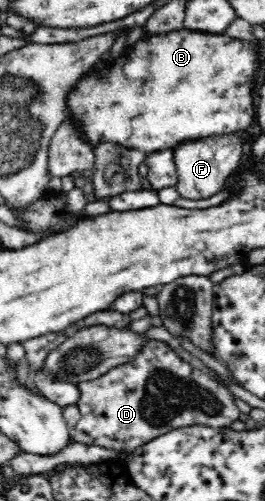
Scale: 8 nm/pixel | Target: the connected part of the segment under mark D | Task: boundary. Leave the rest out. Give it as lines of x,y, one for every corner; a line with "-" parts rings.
147,339
145,349
141,349
133,361
110,369
97,379
82,381
76,385
79,388
78,408
81,419
77,421
76,429
72,433
75,442
97,445
108,450
117,450
124,460
140,445
169,433
173,429
205,425
214,429
231,426
239,420
241,411
234,402
232,393
223,384
219,384
203,371
192,367
188,362
177,356
175,352
160,340

